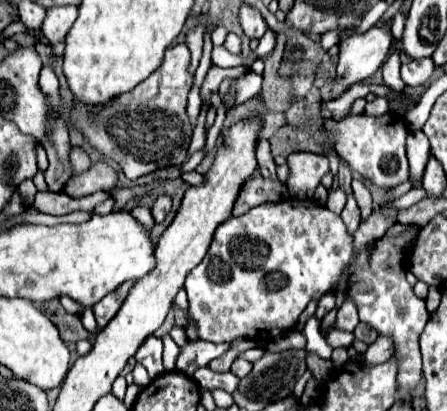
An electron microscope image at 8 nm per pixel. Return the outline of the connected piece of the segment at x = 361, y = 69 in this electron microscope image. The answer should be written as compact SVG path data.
M392 19L376 23L366 33L352 35L340 45L338 59L338 85L334 97L338 97L348 85L372 77L392 49Z

